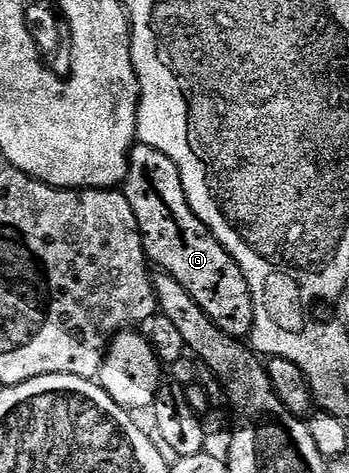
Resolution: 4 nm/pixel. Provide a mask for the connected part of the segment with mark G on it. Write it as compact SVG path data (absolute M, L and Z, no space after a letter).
M137 142L128 153L128 167L124 172L122 190L136 218L136 230L144 242L144 254L157 263L163 274L169 275L208 314L210 321L222 329L231 339L243 340L252 330L252 294L242 269L232 259L232 254L212 236L212 232L192 212L184 190L180 185L180 174L170 157L150 145Z

